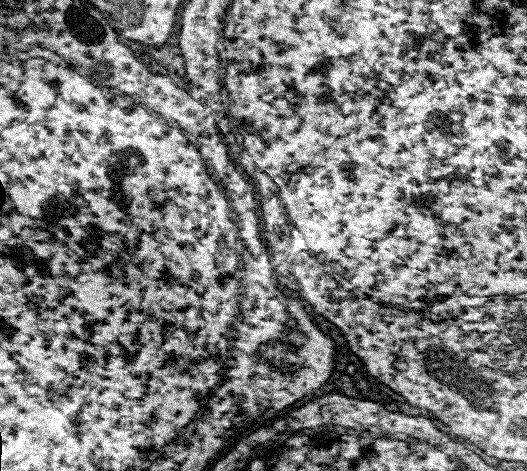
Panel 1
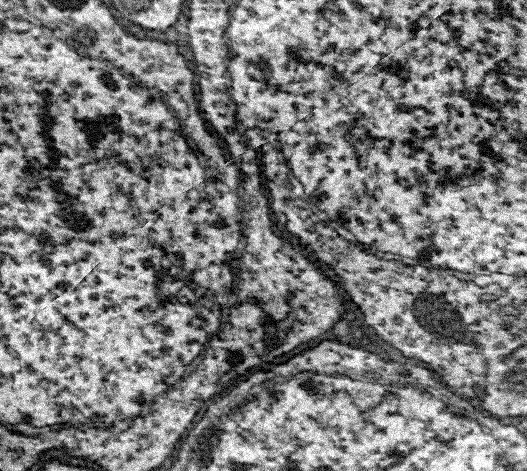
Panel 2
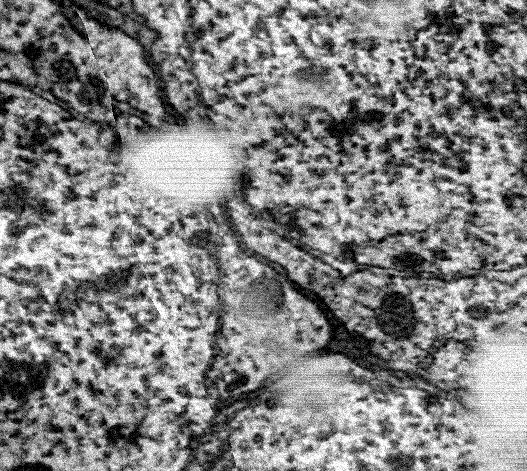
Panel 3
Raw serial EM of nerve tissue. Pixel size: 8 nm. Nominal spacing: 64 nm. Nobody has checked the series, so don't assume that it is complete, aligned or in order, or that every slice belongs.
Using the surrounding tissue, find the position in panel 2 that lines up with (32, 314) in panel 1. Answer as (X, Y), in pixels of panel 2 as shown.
(4, 278)

